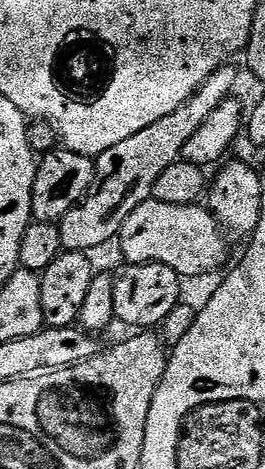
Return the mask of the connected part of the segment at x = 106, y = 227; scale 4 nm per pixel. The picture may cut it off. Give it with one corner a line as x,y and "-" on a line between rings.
233,66
215,70
215,74
211,74
211,78
207,78
207,82
182,108
167,114
167,118
159,118
159,122
154,122
151,126
139,130
139,134
131,134
131,138
127,138
127,142
119,142
119,146
111,146
111,150
96,157
93,181
88,194
59,221
62,249
67,252
89,254
92,253
92,248
101,248
108,240
116,241
123,222
127,222
127,218
144,200
152,197
155,178
159,178
159,174
163,174
163,170
167,170
167,166
171,166
181,159
181,151
183,146
187,146
191,134
195,134
195,130
199,130
199,126
203,126
203,122
207,122
207,118
211,118
211,114
215,114
215,110
223,101
234,95
233,87
236,84
237,72

